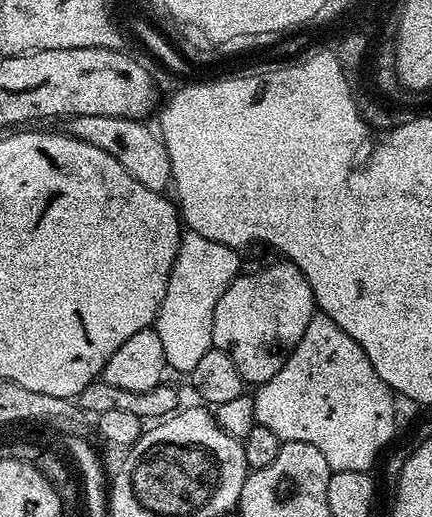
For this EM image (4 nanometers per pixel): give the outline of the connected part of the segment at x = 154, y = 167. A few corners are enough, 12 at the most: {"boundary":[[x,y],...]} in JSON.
{"boundary":[[78,115],[74,139],[114,155],[142,187],[174,181],[168,147],[135,117]]}

